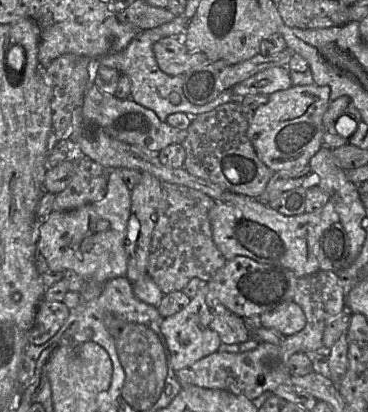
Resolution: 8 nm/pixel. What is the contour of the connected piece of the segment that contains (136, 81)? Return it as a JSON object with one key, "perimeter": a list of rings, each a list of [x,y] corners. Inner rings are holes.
{"perimeter":[[[176,16],[174,20],[157,28],[144,30],[129,43],[125,50],[113,55],[101,57],[99,60],[100,66],[107,66],[116,69],[121,75],[126,75],[131,81],[131,99],[136,103],[146,107],[158,116],[158,118],[166,122],[167,117],[172,113],[182,112],[187,114],[190,118],[210,112],[220,105],[225,103],[239,101],[236,99],[231,90],[223,91],[213,101],[204,105],[194,105],[188,101],[183,91],[183,76],[170,76],[162,72],[156,61],[153,45],[162,38],[177,37],[182,38],[186,32],[189,20],[184,16]],[[172,92],[179,94],[181,103],[173,105],[170,102],[169,96]]]}

